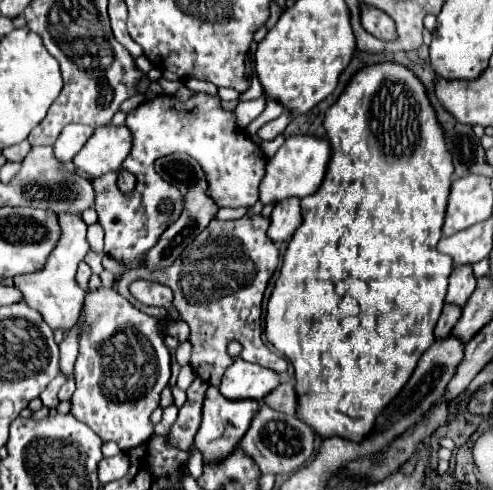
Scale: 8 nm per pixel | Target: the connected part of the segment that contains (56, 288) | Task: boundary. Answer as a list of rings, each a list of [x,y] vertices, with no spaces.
[[[62,216],[58,218],[62,234],[50,256],[46,258],[46,264],[30,274],[20,274],[14,276],[14,286],[24,294],[24,300],[30,308],[38,310],[44,318],[44,322],[52,330],[70,330],[82,312],[82,304],[86,300],[86,290],[82,290],[76,282],[76,268],[88,254],[90,246],[86,242],[86,224],[82,216]]]

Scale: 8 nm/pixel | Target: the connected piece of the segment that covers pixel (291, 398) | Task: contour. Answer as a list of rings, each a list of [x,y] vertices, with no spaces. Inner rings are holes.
[[[282,380],[270,394],[266,394],[264,404],[282,412],[282,414],[294,414],[294,410],[296,410],[294,382],[292,380]]]

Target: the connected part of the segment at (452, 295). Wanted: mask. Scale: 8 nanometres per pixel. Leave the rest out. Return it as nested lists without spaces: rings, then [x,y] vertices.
[[[458,266],[454,268],[450,276],[450,286],[448,286],[448,296],[446,302],[454,302],[458,306],[464,306],[470,294],[476,288],[476,278],[472,272],[472,266]]]

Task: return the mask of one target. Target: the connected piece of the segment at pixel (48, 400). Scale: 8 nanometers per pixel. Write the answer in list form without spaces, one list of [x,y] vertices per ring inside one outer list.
[[[58,374],[50,384],[48,384],[48,388],[40,394],[40,398],[42,398],[42,402],[44,402],[44,406],[48,406],[48,408],[54,408],[54,406],[58,406],[58,390],[62,388],[62,384],[68,380],[68,376],[66,374]]]

